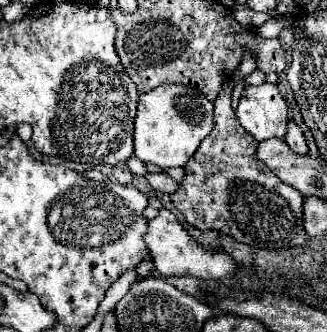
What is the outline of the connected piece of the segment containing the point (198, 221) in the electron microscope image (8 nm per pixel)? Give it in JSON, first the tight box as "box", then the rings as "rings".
{"box":[170,78,308,250],"rings":[[[234,78],[224,82],[214,102],[214,130],[202,140],[198,152],[184,166],[186,176],[178,184],[178,190],[170,194],[170,200],[184,220],[202,232],[216,230],[232,236],[236,242],[270,250],[304,246],[308,242],[302,218],[304,196],[256,160],[258,140],[236,120],[231,106],[232,90]]]}

